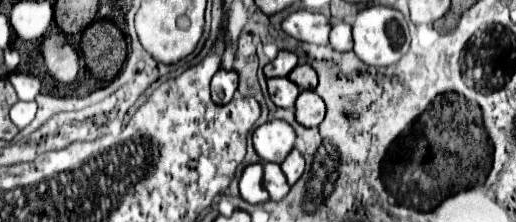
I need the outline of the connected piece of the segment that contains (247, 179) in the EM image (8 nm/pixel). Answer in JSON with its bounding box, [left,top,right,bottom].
[240,164,270,204]

